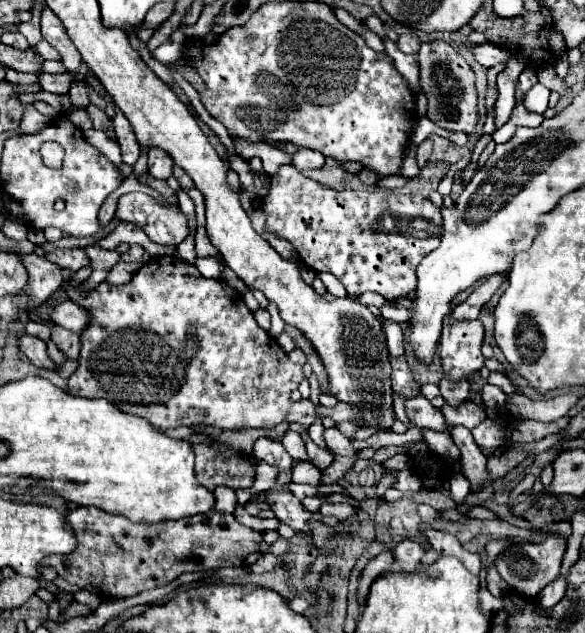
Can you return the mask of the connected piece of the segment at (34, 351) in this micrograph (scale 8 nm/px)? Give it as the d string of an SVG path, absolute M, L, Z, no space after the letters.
M22 333L20 335L20 349L22 353L28 355L28 359L38 365L38 367L44 367L44 369L50 369L50 371L60 371L60 365L56 365L48 351L46 351L46 343L36 339L36 337L30 337L28 333Z

